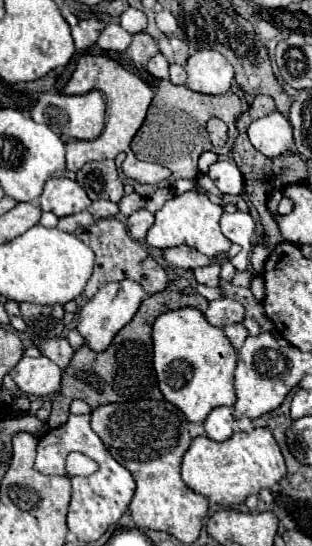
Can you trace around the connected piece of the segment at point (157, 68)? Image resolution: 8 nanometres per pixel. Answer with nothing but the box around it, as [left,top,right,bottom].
[148,54,168,78]

